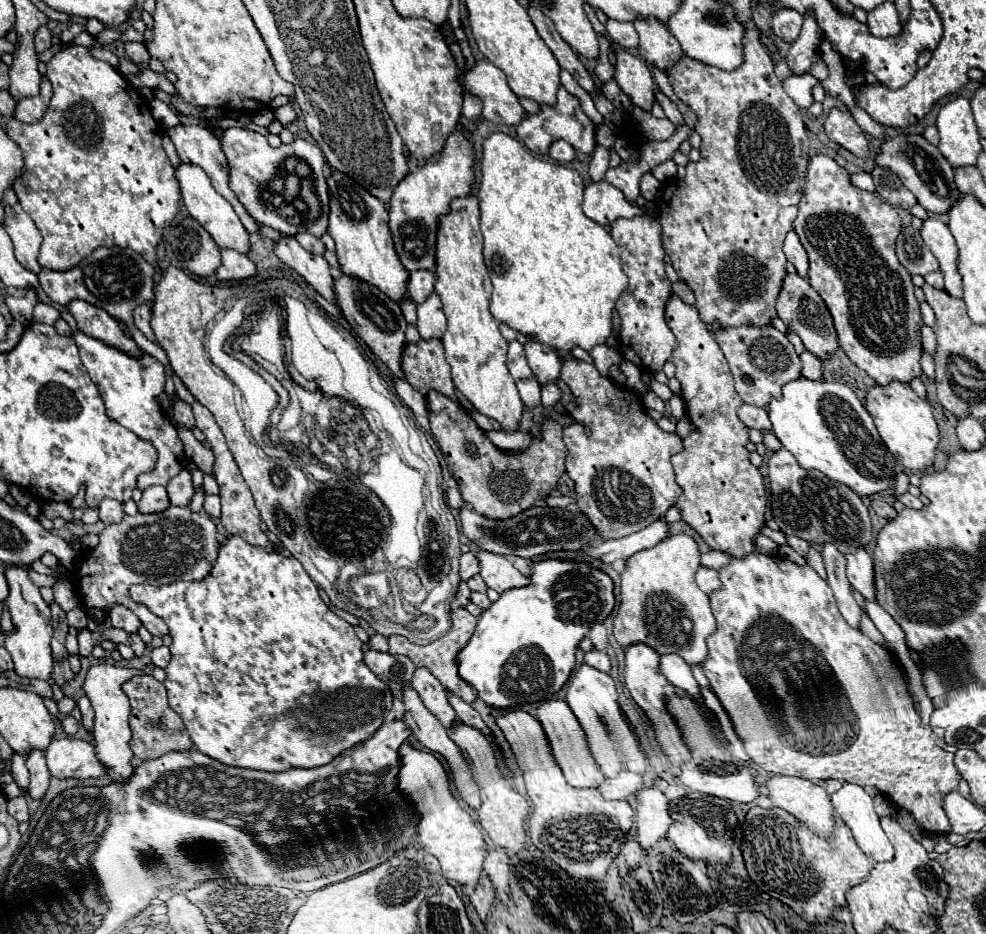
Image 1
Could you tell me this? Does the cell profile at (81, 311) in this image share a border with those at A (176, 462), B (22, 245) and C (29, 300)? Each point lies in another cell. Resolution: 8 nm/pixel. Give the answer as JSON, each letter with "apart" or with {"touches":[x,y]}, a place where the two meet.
{"A":{"touches":[108,343]},"B":"apart","C":"apart"}

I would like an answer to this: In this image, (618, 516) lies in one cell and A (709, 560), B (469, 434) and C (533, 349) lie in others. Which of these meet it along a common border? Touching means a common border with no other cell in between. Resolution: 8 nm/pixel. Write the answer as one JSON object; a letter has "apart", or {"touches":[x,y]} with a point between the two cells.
{"A":"apart","B":{"touches":[566,450]},"C":{"touches":[560,368]}}

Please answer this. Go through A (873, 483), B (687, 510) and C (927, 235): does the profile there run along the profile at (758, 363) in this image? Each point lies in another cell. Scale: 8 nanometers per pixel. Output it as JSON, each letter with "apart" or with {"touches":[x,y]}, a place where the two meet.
{"A":{"touches":[781,390]},"B":{"touches":[727,365]},"C":"apart"}

